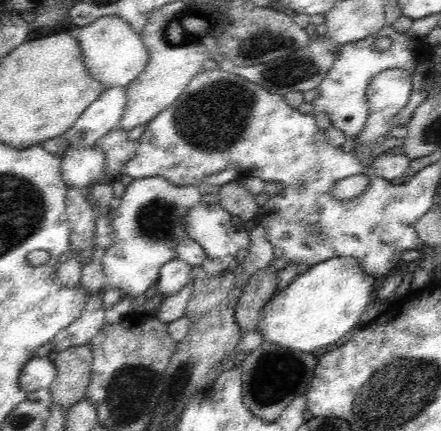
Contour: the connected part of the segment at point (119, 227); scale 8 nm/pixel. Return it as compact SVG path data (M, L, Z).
M164 176L131 179L120 198L116 217L111 220L113 242L102 258L105 289L119 289L122 297L141 296L155 284L164 263L176 258L176 243L189 237L186 215L202 202L202 195L194 184L178 185Z

